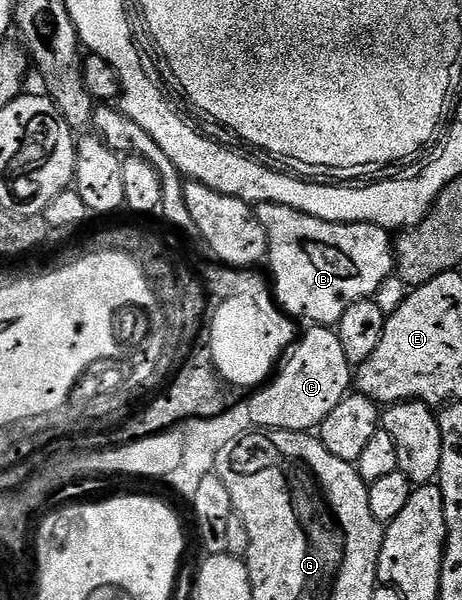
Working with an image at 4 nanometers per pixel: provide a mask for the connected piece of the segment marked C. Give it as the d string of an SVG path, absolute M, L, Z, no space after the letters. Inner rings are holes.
M316 325L308 328L309 332L302 334L296 340L295 346L288 352L285 364L280 364L279 370L256 392L257 396L249 403L249 419L257 429L272 429L274 431L312 432L320 428L321 422L339 405L339 401L351 391L351 365L347 361L347 353L343 353L343 345L339 341L336 330Z

